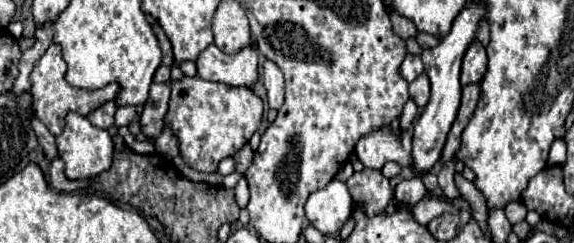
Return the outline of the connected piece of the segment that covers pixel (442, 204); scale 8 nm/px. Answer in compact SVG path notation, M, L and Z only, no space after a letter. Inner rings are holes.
M424 197L424 199L412 209L414 221L420 223L420 225L426 225L428 221L432 221L434 217L438 217L438 215L442 215L442 213L445 212L457 214L459 210L447 201L432 199L432 197Z

